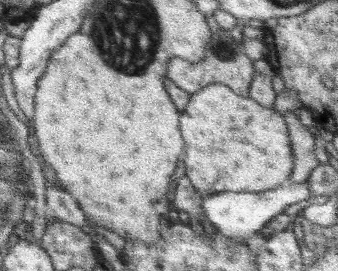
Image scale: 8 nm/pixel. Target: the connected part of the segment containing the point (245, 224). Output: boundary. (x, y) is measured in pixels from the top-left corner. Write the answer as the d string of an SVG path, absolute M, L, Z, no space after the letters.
M290 178L274 190L253 193L222 192L221 194L207 195L203 199L205 219L209 219L215 231L237 242L247 241L257 231L262 231L265 224L276 215L283 213L286 207L309 198L308 181L296 183Z

